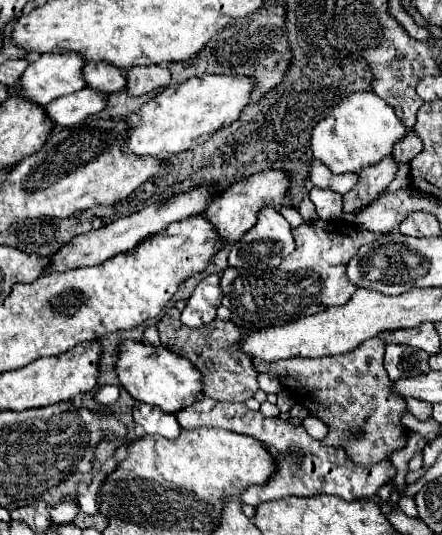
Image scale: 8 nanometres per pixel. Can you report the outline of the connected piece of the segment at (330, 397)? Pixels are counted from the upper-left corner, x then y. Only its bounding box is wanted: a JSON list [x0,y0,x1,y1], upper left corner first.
[254,337,406,463]

